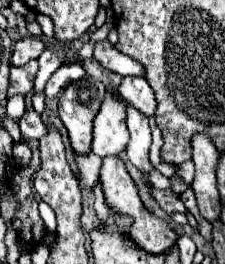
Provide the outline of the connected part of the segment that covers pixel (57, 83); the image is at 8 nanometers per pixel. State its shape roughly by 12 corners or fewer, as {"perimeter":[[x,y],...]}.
{"perimeter":[[65,64],[49,78],[45,96],[85,76],[83,64]]}

